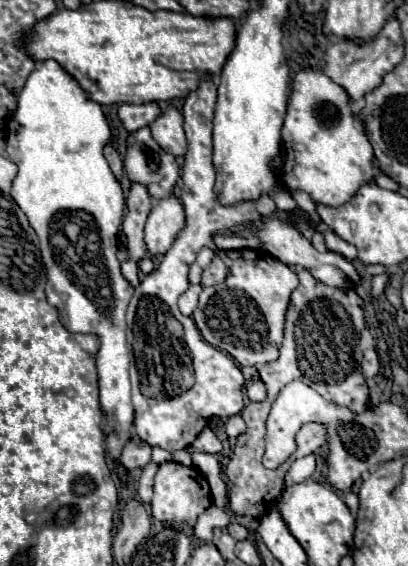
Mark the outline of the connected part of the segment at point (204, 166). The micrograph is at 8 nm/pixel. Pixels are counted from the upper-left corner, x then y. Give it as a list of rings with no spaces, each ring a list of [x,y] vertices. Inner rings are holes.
[[[202,81],[198,91],[188,93],[182,113],[184,113],[184,131],[188,139],[188,151],[184,157],[182,167],[182,205],[186,213],[186,227],[178,233],[174,245],[166,251],[162,263],[142,279],[142,283],[134,289],[134,295],[130,299],[128,311],[126,311],[126,323],[128,323],[128,343],[132,351],[130,361],[130,381],[132,381],[132,405],[134,405],[134,427],[136,433],[150,445],[160,445],[162,449],[174,453],[178,449],[188,447],[196,435],[206,427],[206,423],[212,417],[228,419],[232,415],[238,415],[244,407],[244,375],[236,361],[208,345],[208,341],[202,339],[200,331],[196,329],[196,323],[192,317],[184,317],[178,309],[178,297],[188,289],[188,269],[196,261],[200,249],[210,247],[216,249],[212,235],[234,231],[236,227],[242,229],[250,223],[256,223],[262,219],[262,215],[256,211],[252,201],[244,201],[232,207],[222,207],[216,203],[214,195],[214,167],[212,167],[212,117],[216,109],[216,83]]]

